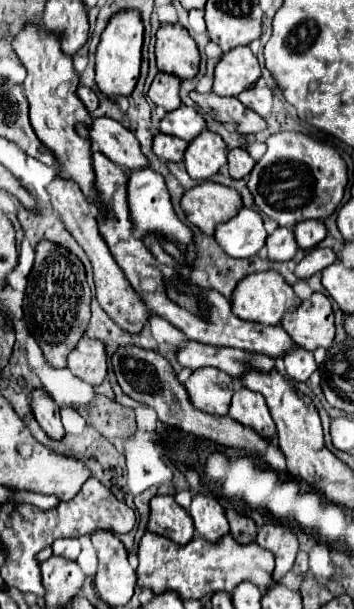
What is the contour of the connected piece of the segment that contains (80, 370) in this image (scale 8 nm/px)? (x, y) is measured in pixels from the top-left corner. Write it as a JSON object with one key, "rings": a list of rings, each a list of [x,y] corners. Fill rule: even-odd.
{"rings":[[[84,336],[78,346],[70,352],[68,368],[80,380],[90,382],[92,386],[100,384],[108,374],[108,356],[104,342]]]}

